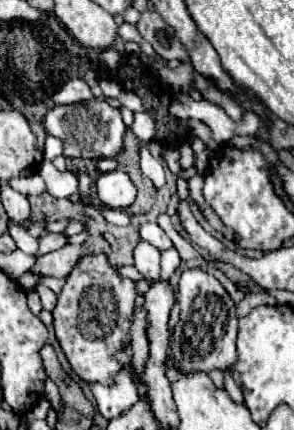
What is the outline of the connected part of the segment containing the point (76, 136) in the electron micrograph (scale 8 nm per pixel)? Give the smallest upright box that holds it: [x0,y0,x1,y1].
[44,99,126,159]

